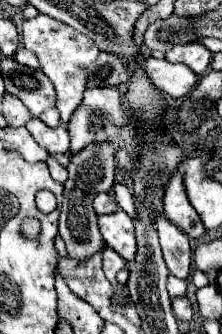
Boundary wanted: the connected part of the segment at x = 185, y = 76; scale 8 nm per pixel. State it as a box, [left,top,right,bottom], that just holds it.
[145,58,199,98]

